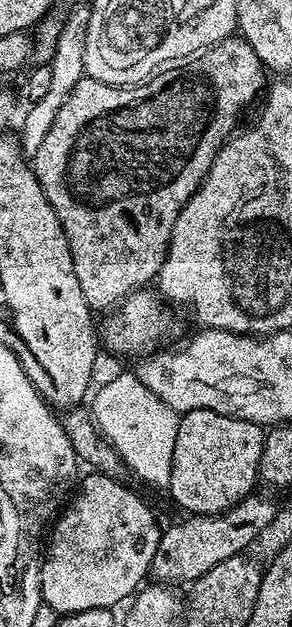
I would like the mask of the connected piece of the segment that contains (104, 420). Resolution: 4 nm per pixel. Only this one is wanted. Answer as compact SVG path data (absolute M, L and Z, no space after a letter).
M136 372L121 373L113 377L101 390L91 397L91 412L102 434L117 448L117 453L125 460L125 468L134 473L141 481L149 485L168 486L171 479L171 467L175 455L175 439L177 438L177 422L179 415L159 395L155 395L138 379Z

